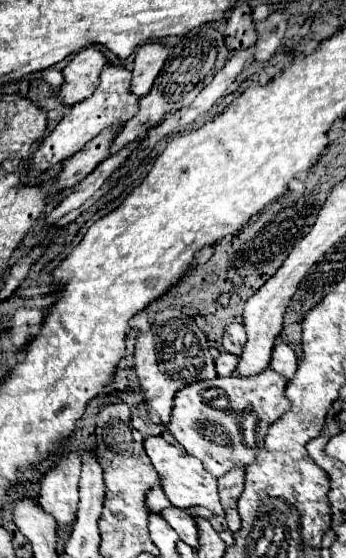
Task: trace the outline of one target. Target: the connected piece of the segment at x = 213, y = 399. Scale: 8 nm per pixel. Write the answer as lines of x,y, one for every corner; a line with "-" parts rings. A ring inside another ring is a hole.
272,369
260,373
260,377
228,377
200,381
178,391
172,409
172,421
168,431
174,439
196,459
202,461
204,469
214,477
222,477
232,469
252,465
264,435
270,425
286,413
290,407
286,395
286,381

